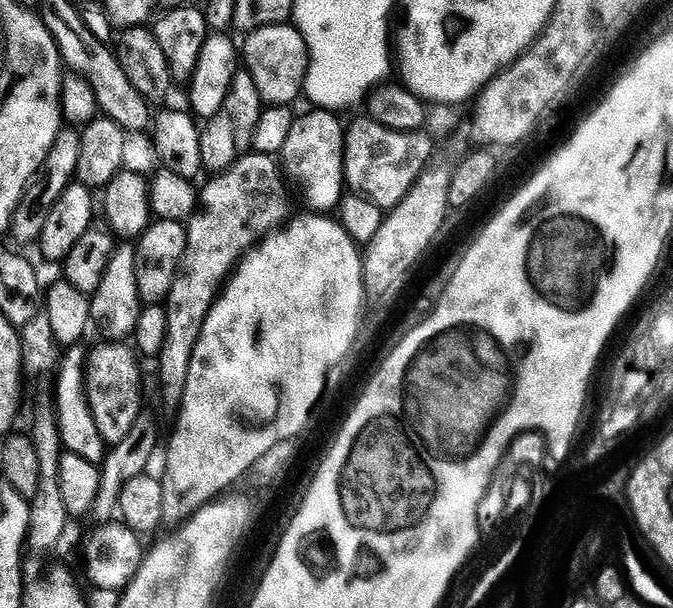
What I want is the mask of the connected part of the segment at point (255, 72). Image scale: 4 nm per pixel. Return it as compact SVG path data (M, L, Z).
M291 23L278 26L262 26L262 30L247 33L242 40L242 64L254 78L254 86L258 86L261 101L268 106L292 106L296 99L301 99L304 91L304 79L308 73L308 47L302 34Z

